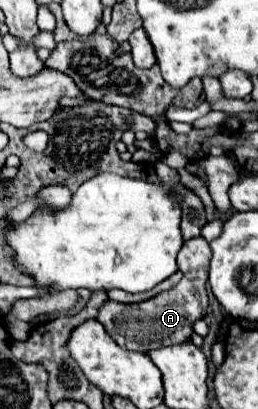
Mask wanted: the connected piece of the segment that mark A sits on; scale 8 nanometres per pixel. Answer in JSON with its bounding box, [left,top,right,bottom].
[98,237,210,353]

